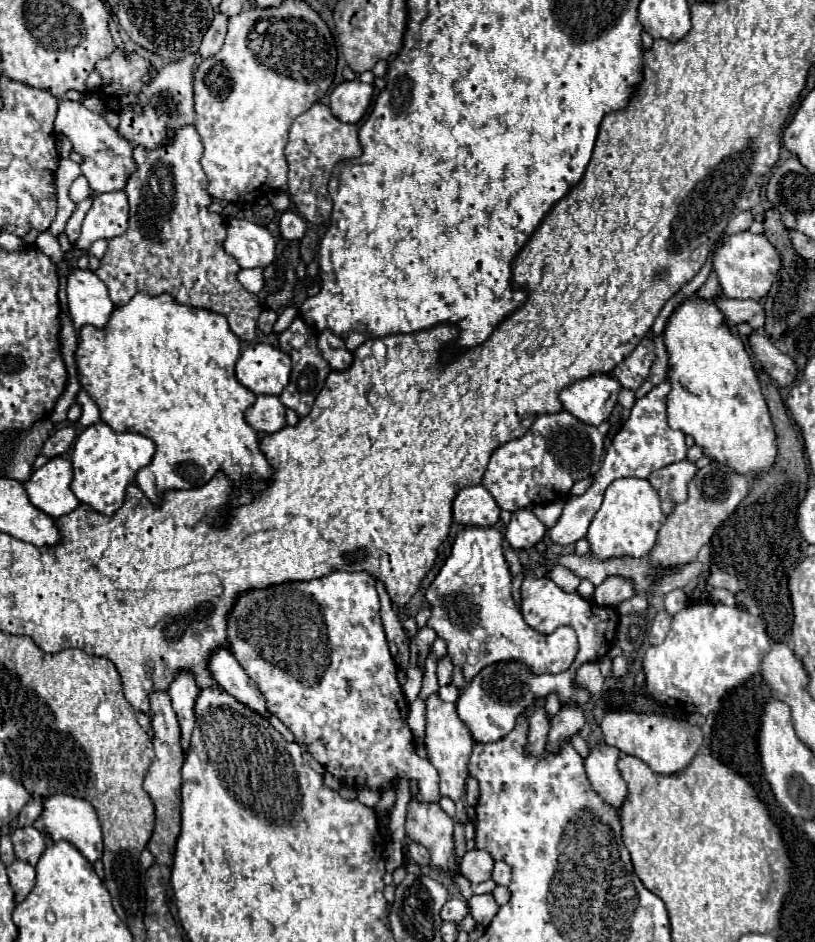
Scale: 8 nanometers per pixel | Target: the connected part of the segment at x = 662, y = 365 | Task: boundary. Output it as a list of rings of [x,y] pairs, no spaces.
[[[662,334],[656,338],[656,360],[650,368],[650,376],[642,382],[642,386],[636,390],[636,398],[642,398],[646,392],[650,392],[656,384],[666,380],[666,366],[668,366],[668,352],[662,342]]]

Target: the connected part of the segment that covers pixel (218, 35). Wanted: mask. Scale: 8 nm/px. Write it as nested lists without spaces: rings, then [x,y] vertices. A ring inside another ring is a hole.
[[[216,12],[214,14],[214,20],[212,20],[212,24],[208,28],[208,32],[204,34],[204,40],[200,44],[200,50],[198,50],[202,58],[214,56],[222,48],[224,36],[226,36],[226,26],[228,26],[228,16],[222,14],[222,12]]]

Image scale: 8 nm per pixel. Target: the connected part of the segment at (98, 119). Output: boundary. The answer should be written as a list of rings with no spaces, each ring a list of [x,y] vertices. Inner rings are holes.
[[[60,98],[58,100],[58,112],[54,120],[54,130],[60,134],[66,134],[74,146],[74,152],[84,156],[82,162],[82,174],[88,178],[90,188],[96,194],[122,190],[126,186],[128,176],[136,170],[136,162],[132,160],[132,144],[118,136],[114,128],[108,126],[104,116],[90,112],[80,102]]]

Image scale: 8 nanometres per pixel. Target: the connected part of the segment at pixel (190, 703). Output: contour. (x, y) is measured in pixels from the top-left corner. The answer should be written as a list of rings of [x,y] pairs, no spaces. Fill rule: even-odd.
[[[180,672],[176,680],[170,684],[168,694],[172,698],[172,708],[178,716],[180,728],[182,728],[182,748],[184,754],[190,746],[190,732],[194,730],[194,696],[198,696],[198,686],[194,682],[194,676],[190,672]]]

